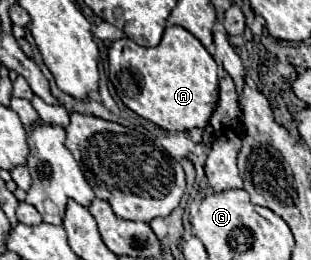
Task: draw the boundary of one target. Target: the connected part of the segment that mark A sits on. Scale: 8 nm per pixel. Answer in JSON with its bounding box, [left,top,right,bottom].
[109,26,219,130]

